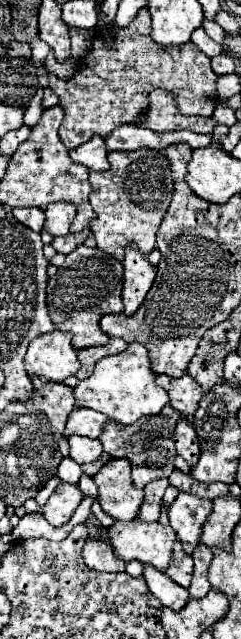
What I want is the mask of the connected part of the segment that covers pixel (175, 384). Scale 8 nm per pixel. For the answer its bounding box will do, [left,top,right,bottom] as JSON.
[155,375,203,419]

